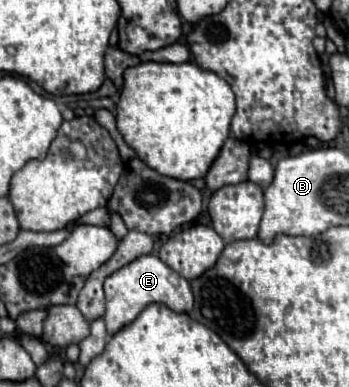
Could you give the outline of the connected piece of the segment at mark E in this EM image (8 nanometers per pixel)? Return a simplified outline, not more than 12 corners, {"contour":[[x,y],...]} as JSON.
{"contour":[[155,254],[105,280],[109,334],[153,302],[193,308],[181,274]]}

